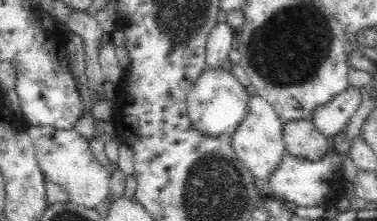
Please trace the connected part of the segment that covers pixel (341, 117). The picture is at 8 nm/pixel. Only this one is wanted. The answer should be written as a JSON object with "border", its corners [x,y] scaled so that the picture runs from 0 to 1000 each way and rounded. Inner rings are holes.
{"border":[[[923,389],[875,457],[851,480],[841,475],[822,525],[822,548],[857,615],[883,633],[915,593],[931,525],[955,475],[955,452],[955,398]]]}

